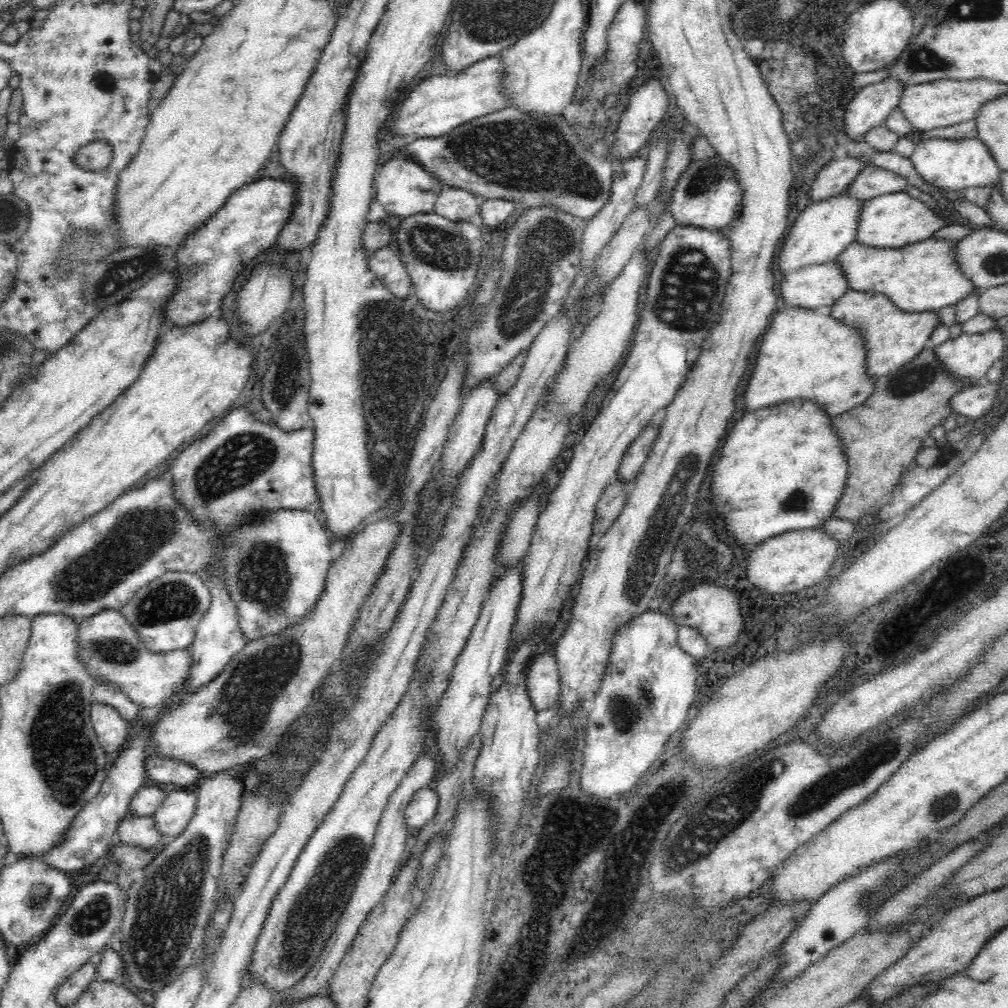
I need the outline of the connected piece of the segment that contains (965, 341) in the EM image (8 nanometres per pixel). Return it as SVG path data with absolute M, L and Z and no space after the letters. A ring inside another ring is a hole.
M990 330L981 334L962 333L956 338L948 338L941 344L931 345L936 359L944 365L944 371L948 371L950 377L960 379L966 386L980 384L985 381L986 371L996 360L1005 356L1006 342L1000 331Z

